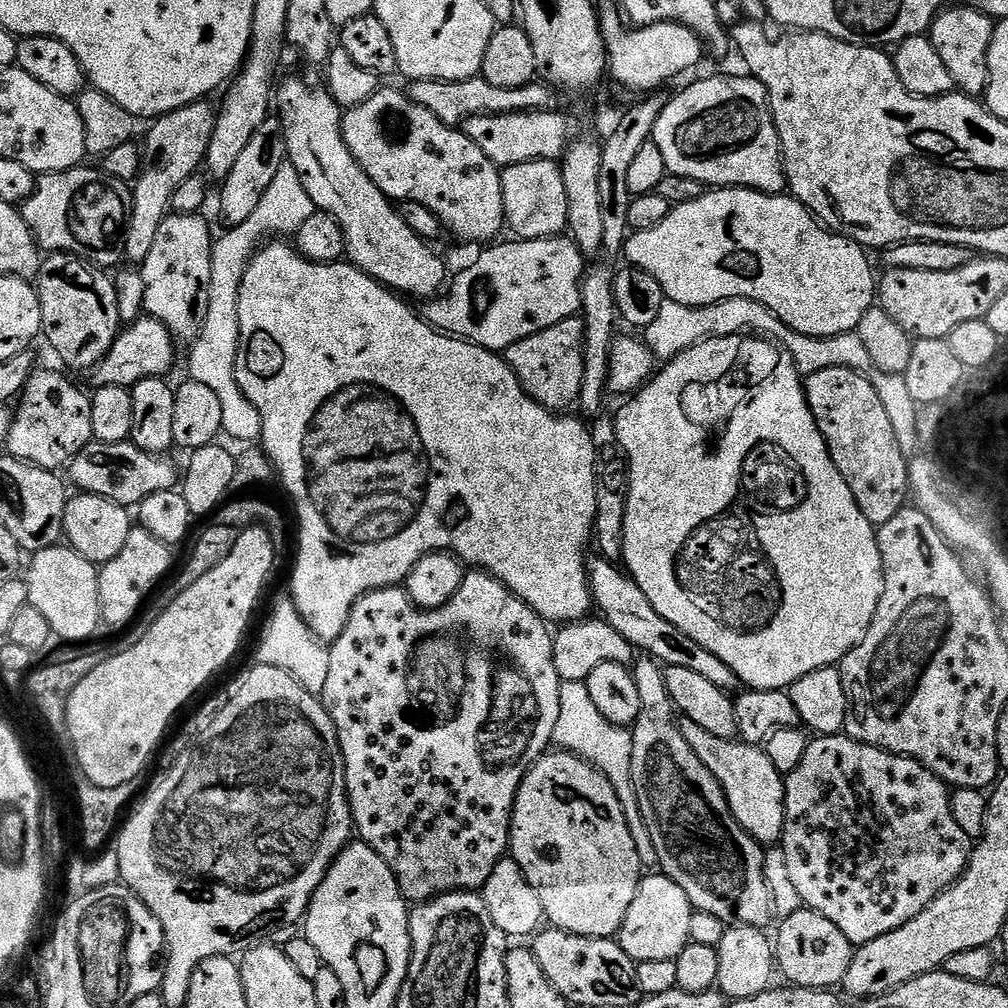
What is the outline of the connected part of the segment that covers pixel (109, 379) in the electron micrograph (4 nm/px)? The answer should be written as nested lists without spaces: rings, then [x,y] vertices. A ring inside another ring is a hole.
[[[145,315],[136,321],[135,324],[129,324],[116,337],[114,346],[102,358],[95,368],[91,369],[93,385],[96,388],[105,388],[106,386],[122,386],[131,390],[140,380],[145,380],[151,376],[167,377],[168,371],[172,368],[172,363],[176,360],[177,341],[162,322],[158,322],[154,317]]]

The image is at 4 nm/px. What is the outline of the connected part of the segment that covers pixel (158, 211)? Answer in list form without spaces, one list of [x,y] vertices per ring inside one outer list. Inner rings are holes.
[[[207,99],[196,100],[185,108],[173,112],[165,112],[163,116],[153,121],[154,126],[149,130],[144,144],[142,143],[142,164],[139,176],[132,188],[132,211],[126,220],[124,229],[124,260],[132,266],[142,266],[150,250],[154,246],[154,238],[158,234],[158,226],[169,216],[172,207],[172,195],[182,182],[201,171],[208,155],[211,135],[214,134],[217,109],[208,105]]]

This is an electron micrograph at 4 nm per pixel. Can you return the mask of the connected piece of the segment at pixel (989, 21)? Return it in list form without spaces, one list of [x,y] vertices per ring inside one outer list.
[[[949,6],[932,21],[930,39],[934,50],[938,50],[950,78],[965,96],[980,98],[988,90],[988,51],[996,29],[992,17],[967,6]]]

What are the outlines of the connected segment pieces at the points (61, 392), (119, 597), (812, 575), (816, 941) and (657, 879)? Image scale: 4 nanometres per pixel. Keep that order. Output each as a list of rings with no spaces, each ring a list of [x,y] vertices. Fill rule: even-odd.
[[[37,370],[32,373],[19,397],[20,409],[15,409],[12,417],[12,429],[8,432],[6,445],[7,455],[39,468],[64,470],[87,444],[92,443],[91,395],[87,391],[84,393],[78,385],[71,384],[63,376],[65,373],[60,372]]]
[[[139,526],[133,527],[118,558],[110,558],[110,562],[99,569],[100,618],[107,627],[109,624],[112,628],[127,629],[141,615],[146,604],[144,599],[153,595],[152,587],[172,568],[172,552],[173,549],[154,538],[154,534]]]
[[[756,334],[716,336],[713,340],[704,340],[701,344],[695,344],[693,348],[687,348],[682,354],[667,361],[648,383],[625,403],[628,405],[614,416],[616,433],[624,447],[624,453],[628,455],[628,505],[624,523],[622,561],[627,575],[631,576],[632,581],[642,590],[642,594],[646,594],[650,606],[654,606],[654,610],[658,610],[658,614],[666,618],[666,622],[678,626],[678,630],[694,638],[698,646],[703,646],[705,650],[710,650],[710,654],[722,658],[722,662],[726,662],[726,666],[734,670],[741,685],[761,692],[787,690],[794,682],[798,682],[798,678],[814,670],[839,665],[844,655],[854,650],[858,642],[862,642],[866,630],[870,630],[874,610],[878,610],[878,602],[884,589],[884,567],[876,541],[877,529],[866,518],[866,514],[862,514],[846,478],[842,478],[838,466],[834,464],[826,438],[816,421],[816,414],[808,405],[804,385],[805,381],[796,368],[794,358],[781,345]],[[756,440],[777,440],[780,444],[786,444],[786,447],[776,450],[774,444],[766,442],[766,446],[754,448],[748,454],[750,458],[746,460],[746,470],[742,470],[740,460],[744,460],[744,452],[748,452],[748,448],[752,448]],[[736,472],[742,472],[742,491],[746,498],[746,506],[740,507],[737,513],[724,513],[724,504],[732,500],[732,492],[738,492]],[[812,472],[828,472],[828,500],[816,496],[816,480],[812,477]],[[716,516],[722,517],[725,526],[728,527],[720,532],[720,541],[716,544],[716,560],[699,560],[696,556],[684,556],[681,560],[676,560],[680,552],[687,550],[687,540],[700,532],[702,522],[715,521]]]
[[[801,907],[779,923],[780,933],[774,936],[774,960],[779,975],[781,972],[789,985],[825,990],[843,985],[846,970],[850,970],[854,945],[842,930],[838,930],[838,926],[834,926],[834,922],[830,922],[830,918],[822,918],[822,914],[813,912],[811,908]]]
[[[655,874],[645,875],[638,886],[638,894],[634,902],[630,902],[630,910],[626,910],[626,918],[622,922],[618,933],[620,949],[637,962],[662,962],[663,960],[675,960],[682,954],[682,950],[690,942],[690,918],[693,914],[690,898],[686,898],[686,890],[678,886],[669,876]]]

